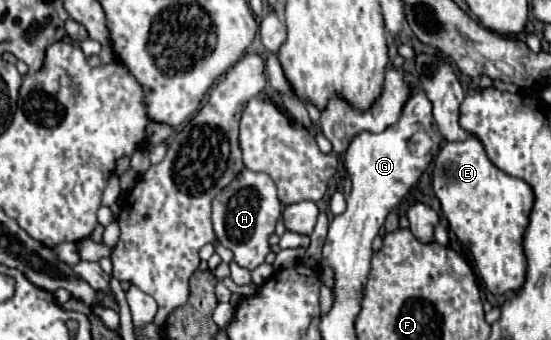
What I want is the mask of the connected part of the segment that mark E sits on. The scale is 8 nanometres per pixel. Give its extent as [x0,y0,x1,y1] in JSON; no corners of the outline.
[433,136,535,296]

